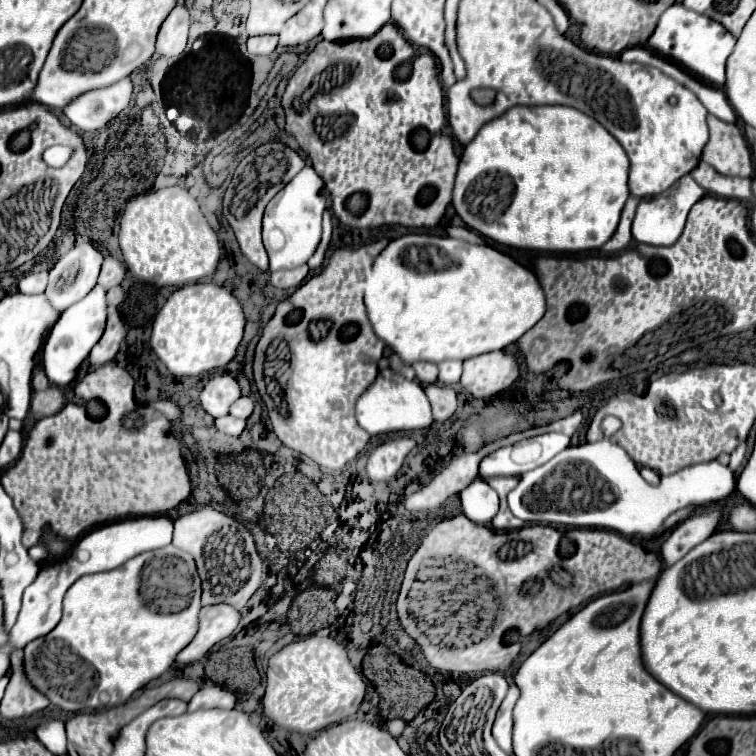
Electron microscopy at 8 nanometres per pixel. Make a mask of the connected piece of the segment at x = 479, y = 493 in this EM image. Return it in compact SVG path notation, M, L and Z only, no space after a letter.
M477 478L461 492L461 506L471 522L485 526L499 512L499 494L485 480Z

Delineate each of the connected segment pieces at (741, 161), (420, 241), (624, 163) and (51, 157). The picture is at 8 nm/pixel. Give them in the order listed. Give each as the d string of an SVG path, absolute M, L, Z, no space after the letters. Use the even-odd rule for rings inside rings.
M707 116L709 142L703 148L701 160L713 166L721 176L749 178L753 172L749 146L735 124Z
M405 234L385 246L385 250L375 258L375 262L365 278L365 302L367 302L367 316L369 316L369 322L375 330L375 334L399 356L403 366L413 366L413 362L439 364L443 360L464 362L467 358L473 358L479 354L503 350L503 348L515 344L545 314L545 292L541 290L541 286L531 270L523 268L513 258L509 258L507 254L503 254L491 246L475 246L475 244L467 244L463 240L455 240L455 238L447 238L447 236L429 236L429 234Z
M542 105L542 106L513 106L499 118L487 122L475 136L473 142L463 146L463 154L459 160L457 176L455 176L455 186L453 186L453 198L451 204L459 218L473 228L475 232L505 244L513 248L523 248L523 250L547 250L547 252L581 252L581 250L597 250L601 248L615 232L619 224L619 216L623 210L623 204L629 196L627 188L627 172L629 172L629 160L621 144L591 116L585 116L577 108L563 105Z
M53 146L43 154L43 160L51 168L61 168L71 160L71 156L73 156L73 150L69 146Z

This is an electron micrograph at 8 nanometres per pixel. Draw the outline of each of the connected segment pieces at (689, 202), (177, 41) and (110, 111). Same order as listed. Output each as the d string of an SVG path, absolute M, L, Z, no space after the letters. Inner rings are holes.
M683 176L681 180L677 180L677 184L673 184L673 188L669 188L669 192L641 200L635 220L633 220L633 238L637 242L651 244L651 246L671 246L681 236L689 210L705 194L707 194L705 188L701 188L691 176Z
M175 6L171 14L165 18L165 22L159 28L157 34L157 54L161 56L179 56L187 44L187 32L189 32L189 12L183 6Z
M123 78L109 88L91 90L79 96L63 112L69 118L71 126L83 136L95 132L99 126L105 126L121 110L125 110L129 106L131 94L133 94L131 80Z

